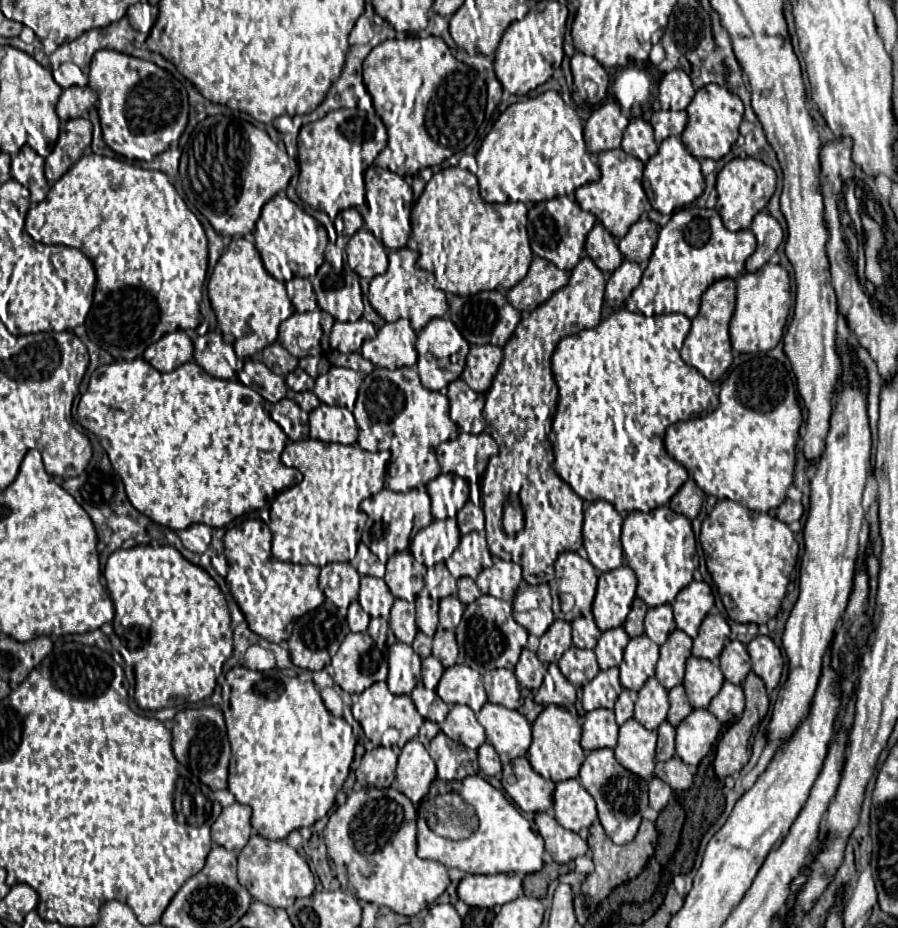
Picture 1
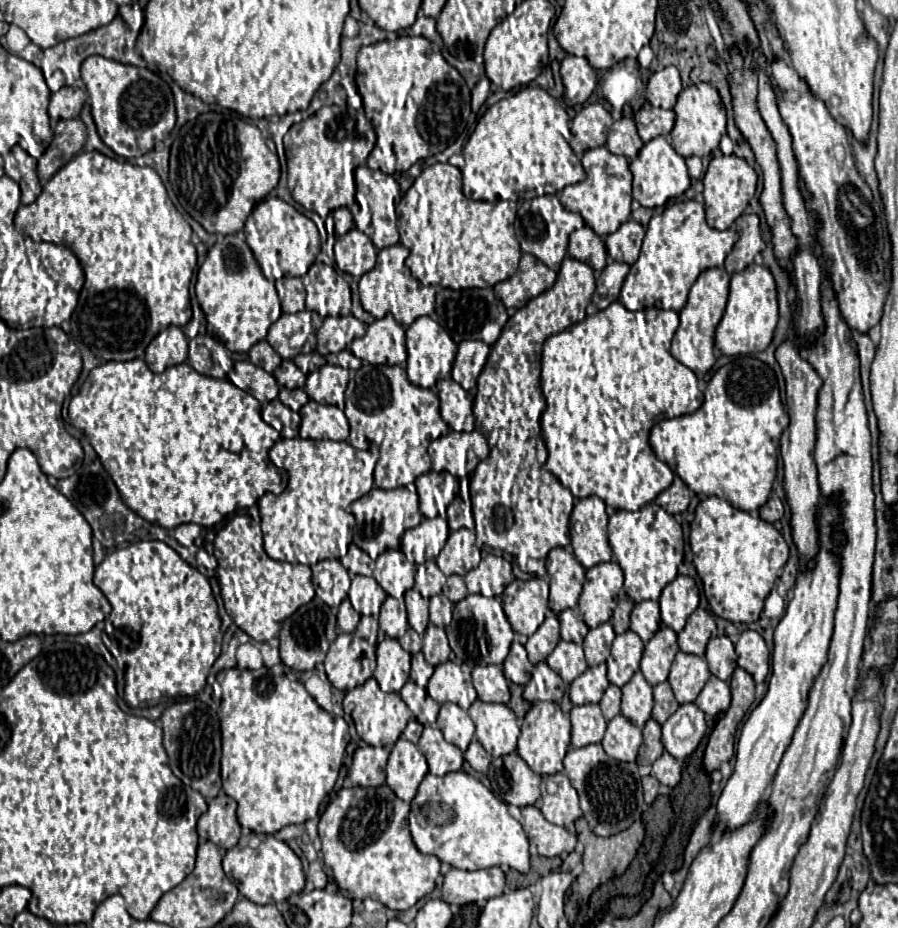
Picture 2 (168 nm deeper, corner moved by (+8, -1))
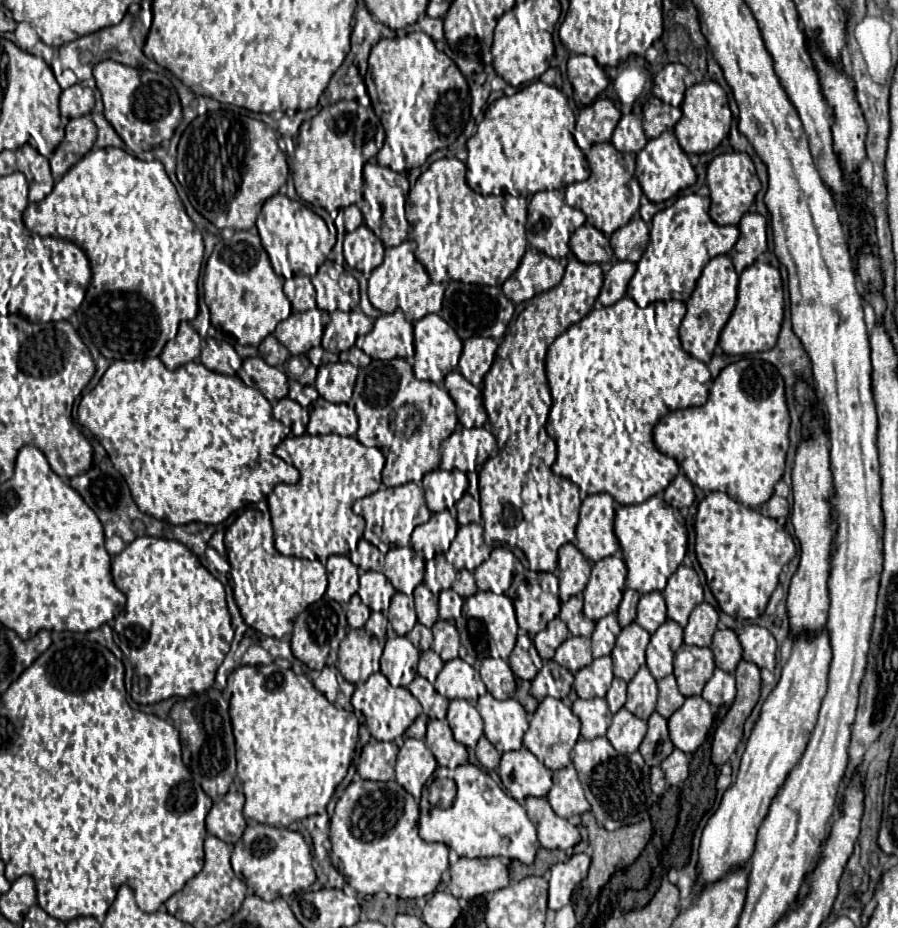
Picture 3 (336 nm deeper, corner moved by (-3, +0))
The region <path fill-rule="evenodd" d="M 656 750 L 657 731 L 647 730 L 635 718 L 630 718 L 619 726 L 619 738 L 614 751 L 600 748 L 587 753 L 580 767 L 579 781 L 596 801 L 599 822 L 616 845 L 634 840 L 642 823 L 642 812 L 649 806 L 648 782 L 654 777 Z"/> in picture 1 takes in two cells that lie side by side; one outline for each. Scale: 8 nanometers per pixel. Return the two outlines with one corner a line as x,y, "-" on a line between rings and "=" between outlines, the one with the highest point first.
630,718
619,726
619,738
614,755
621,766
643,780
652,781
655,773
657,731
647,730
=
610,748
587,753
580,767
579,781
596,801
599,822
612,843
624,845
634,840
642,823
642,812
649,806
649,783
621,766

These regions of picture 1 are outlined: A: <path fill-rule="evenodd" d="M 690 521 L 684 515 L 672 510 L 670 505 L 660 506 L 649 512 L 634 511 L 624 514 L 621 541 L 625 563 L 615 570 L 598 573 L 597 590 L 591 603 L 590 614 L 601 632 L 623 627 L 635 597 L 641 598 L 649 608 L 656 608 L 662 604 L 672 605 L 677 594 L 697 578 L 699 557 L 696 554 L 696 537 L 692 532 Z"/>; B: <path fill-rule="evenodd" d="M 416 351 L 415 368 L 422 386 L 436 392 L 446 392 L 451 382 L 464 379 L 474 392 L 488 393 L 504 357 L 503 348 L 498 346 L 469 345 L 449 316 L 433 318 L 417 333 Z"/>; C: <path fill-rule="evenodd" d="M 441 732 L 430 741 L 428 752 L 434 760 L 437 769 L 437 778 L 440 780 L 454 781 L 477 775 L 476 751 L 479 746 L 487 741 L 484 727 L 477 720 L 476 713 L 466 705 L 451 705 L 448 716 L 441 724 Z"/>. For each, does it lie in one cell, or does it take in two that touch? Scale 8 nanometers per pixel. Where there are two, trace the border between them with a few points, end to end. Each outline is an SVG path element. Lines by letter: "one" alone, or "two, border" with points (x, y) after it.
A: two, border (624, 564), (635, 574), (636, 596)
B: two, border (470, 345), (460, 375), (461, 378)
C: two, border (441, 731), (458, 742), (475, 752)

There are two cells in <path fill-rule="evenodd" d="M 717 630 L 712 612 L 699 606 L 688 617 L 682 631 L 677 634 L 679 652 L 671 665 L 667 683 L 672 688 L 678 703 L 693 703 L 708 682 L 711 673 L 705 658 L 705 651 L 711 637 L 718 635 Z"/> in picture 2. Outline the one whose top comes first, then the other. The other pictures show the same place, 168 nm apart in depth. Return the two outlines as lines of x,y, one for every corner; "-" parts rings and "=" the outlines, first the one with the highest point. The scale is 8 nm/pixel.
698,607
686,620
678,636
679,651
705,656
706,647
711,637
718,635
717,624
710,611
=
679,651
671,665
667,683
678,703
693,703
710,676
705,656

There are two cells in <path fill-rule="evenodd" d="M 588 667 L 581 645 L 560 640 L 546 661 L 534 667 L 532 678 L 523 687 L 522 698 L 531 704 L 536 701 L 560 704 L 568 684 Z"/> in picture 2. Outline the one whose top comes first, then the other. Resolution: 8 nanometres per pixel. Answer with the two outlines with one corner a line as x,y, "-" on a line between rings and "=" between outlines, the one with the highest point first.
560,640
556,648
545,661
548,666
556,671
565,684
572,683
578,675
588,669
583,647
576,643
=
545,662
538,663
532,671
532,678
523,687
522,698
531,704
536,701
561,703
568,685

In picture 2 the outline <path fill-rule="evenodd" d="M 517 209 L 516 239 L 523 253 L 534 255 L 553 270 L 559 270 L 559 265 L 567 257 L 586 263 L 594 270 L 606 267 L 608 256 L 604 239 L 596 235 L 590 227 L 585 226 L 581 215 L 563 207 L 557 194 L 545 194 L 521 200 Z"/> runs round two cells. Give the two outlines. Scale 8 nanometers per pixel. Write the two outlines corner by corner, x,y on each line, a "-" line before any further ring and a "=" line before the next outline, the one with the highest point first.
545,194
532,199
521,200
517,206
515,231
516,239
523,253
530,253
553,270
559,270
559,265
567,258
570,234
585,226
584,219
578,213
568,211
559,201
557,194
=
587,226
570,234
567,256
586,263
594,270
604,269
608,262
604,239

